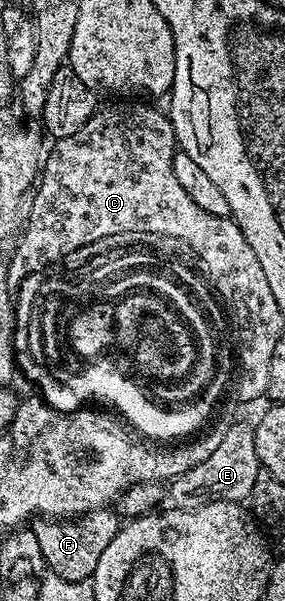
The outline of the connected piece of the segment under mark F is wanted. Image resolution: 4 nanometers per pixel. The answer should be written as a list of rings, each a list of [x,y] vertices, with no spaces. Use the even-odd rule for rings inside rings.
[[[110,507],[74,518],[39,518],[33,524],[46,571],[57,578],[65,578],[65,582],[91,580],[97,570],[97,562],[101,562],[101,554],[109,547],[109,542],[117,538],[120,527],[120,513]]]

